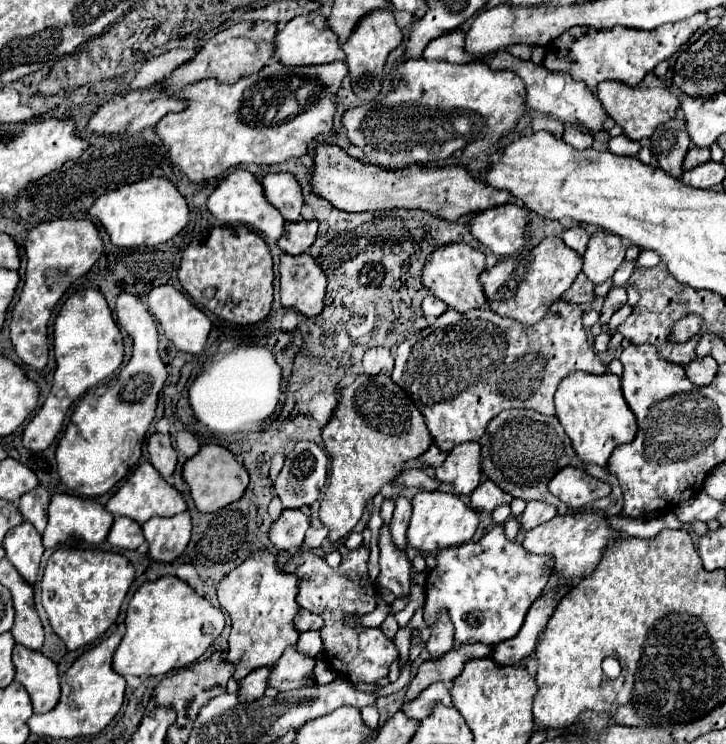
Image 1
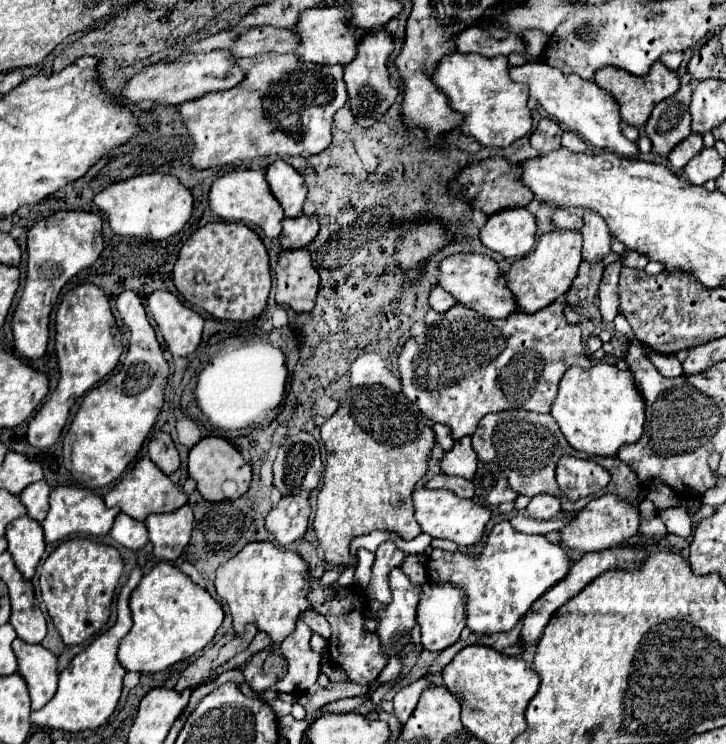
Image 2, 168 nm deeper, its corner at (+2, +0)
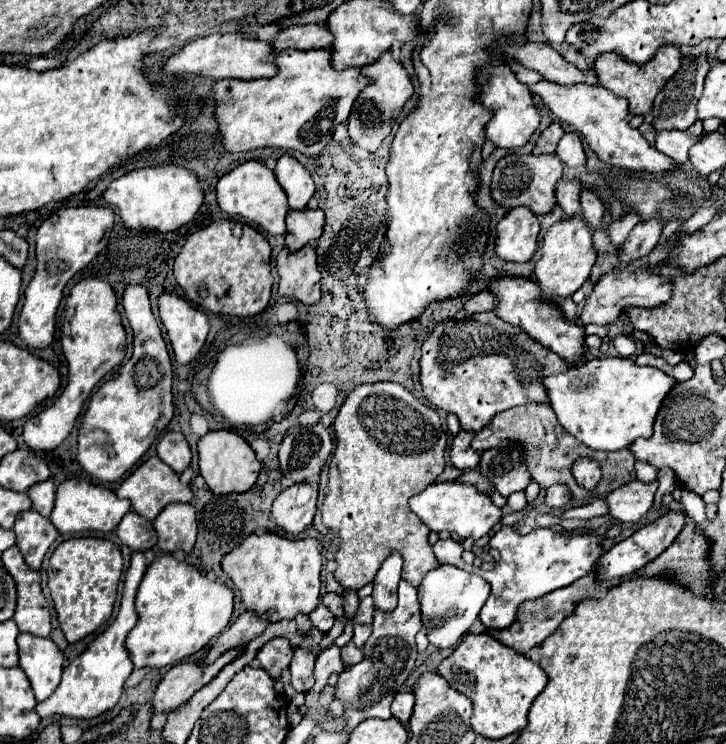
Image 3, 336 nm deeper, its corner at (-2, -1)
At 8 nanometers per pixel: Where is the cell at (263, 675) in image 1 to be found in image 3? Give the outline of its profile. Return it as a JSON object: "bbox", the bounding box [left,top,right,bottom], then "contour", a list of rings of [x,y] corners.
{"bbox":[257,638,293,680],"contour":[[[275,638],[269,640],[259,652],[257,652],[257,660],[261,664],[263,670],[267,670],[271,674],[273,680],[277,680],[283,672],[283,668],[289,666],[293,658],[293,648],[289,644],[287,638]]]}

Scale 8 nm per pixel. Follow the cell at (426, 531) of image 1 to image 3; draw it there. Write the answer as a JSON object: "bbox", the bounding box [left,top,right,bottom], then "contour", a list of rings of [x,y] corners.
{"bbox":[409,480,503,540],"contour":[[[451,480],[451,482],[433,482],[427,490],[423,490],[421,494],[417,494],[417,496],[413,496],[409,500],[409,508],[433,532],[449,530],[449,532],[457,534],[461,540],[465,540],[465,538],[479,540],[481,536],[485,536],[501,520],[501,514],[503,514],[501,508],[497,508],[487,494],[479,492],[471,484],[459,484],[457,480]]]}

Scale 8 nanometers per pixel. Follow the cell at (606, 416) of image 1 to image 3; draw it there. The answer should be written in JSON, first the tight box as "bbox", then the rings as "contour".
{"bbox":[543,358,677,450],"contour":[[[593,358],[581,366],[573,366],[563,374],[547,376],[543,380],[543,386],[547,388],[549,404],[557,414],[559,424],[587,444],[593,450],[619,450],[631,446],[637,438],[649,438],[653,434],[653,422],[657,416],[657,410],[661,408],[663,398],[671,392],[671,388],[677,384],[675,378],[667,376],[663,370],[653,366],[637,366],[633,358]]]}

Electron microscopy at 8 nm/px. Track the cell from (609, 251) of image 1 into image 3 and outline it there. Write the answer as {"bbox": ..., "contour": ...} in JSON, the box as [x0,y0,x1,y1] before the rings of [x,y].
{"bbox":[581,186,605,228],"contour":[[[585,186],[581,190],[581,214],[583,218],[595,228],[601,224],[603,220],[603,212],[605,212],[605,206],[603,206],[603,200],[599,200],[599,196],[595,194],[595,190],[591,186]]]}

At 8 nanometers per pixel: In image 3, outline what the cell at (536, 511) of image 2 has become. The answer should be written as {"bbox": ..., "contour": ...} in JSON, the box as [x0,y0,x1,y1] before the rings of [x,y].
{"bbox":[545,484,571,508],"contour":[[[563,484],[551,486],[547,490],[547,496],[545,496],[545,504],[551,506],[551,508],[563,508],[569,500],[571,500],[571,490]]]}

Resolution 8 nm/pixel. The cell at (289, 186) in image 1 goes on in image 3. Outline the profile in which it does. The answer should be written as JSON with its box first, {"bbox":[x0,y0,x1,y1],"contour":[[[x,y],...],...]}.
{"bbox":[275,154,315,210],"contour":[[[283,154],[277,160],[275,176],[289,198],[289,208],[291,210],[303,210],[315,192],[315,184],[313,184],[309,170],[299,160],[295,160],[293,156]]]}

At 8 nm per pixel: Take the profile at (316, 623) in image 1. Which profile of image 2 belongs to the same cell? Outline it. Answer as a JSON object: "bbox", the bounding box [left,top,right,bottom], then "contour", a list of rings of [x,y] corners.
{"bbox":[301,609,331,640],"contour":[[[309,609],[309,611],[301,613],[301,619],[311,627],[311,631],[317,631],[319,635],[323,635],[323,639],[328,640],[330,638],[331,628],[323,615],[319,615],[319,613],[315,613],[315,611]]]}

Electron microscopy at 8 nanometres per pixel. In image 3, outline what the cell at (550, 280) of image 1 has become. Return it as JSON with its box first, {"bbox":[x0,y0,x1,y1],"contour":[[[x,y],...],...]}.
{"bbox":[535,216,595,298],"contour":[[[573,216],[569,220],[561,220],[549,228],[541,246],[541,260],[535,264],[535,278],[547,298],[555,296],[571,296],[577,292],[583,282],[589,278],[591,268],[595,264],[595,248],[593,248],[593,228],[581,218]]]}

